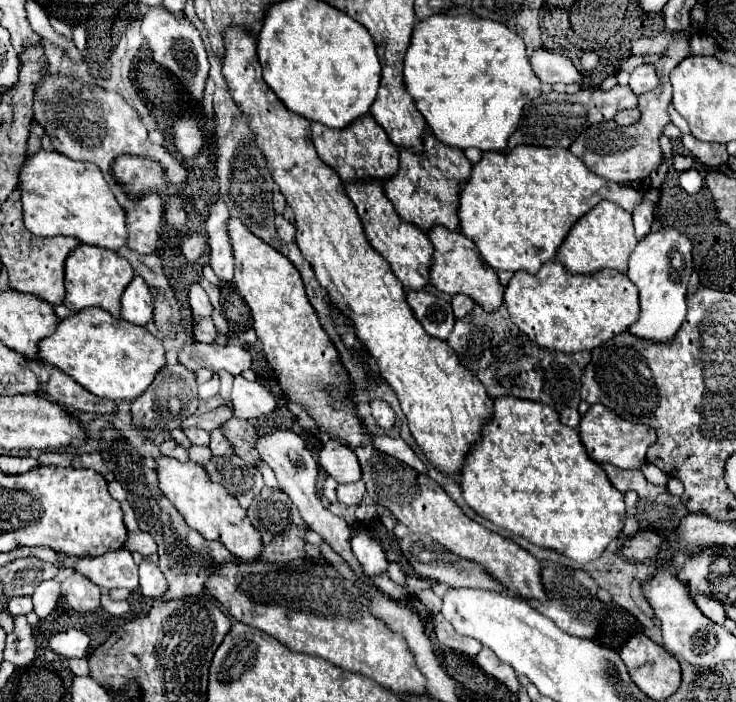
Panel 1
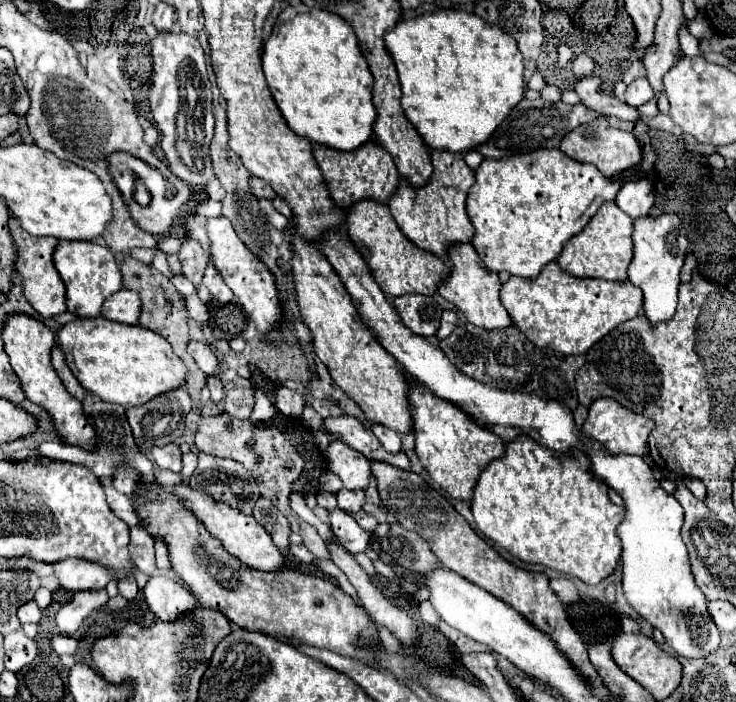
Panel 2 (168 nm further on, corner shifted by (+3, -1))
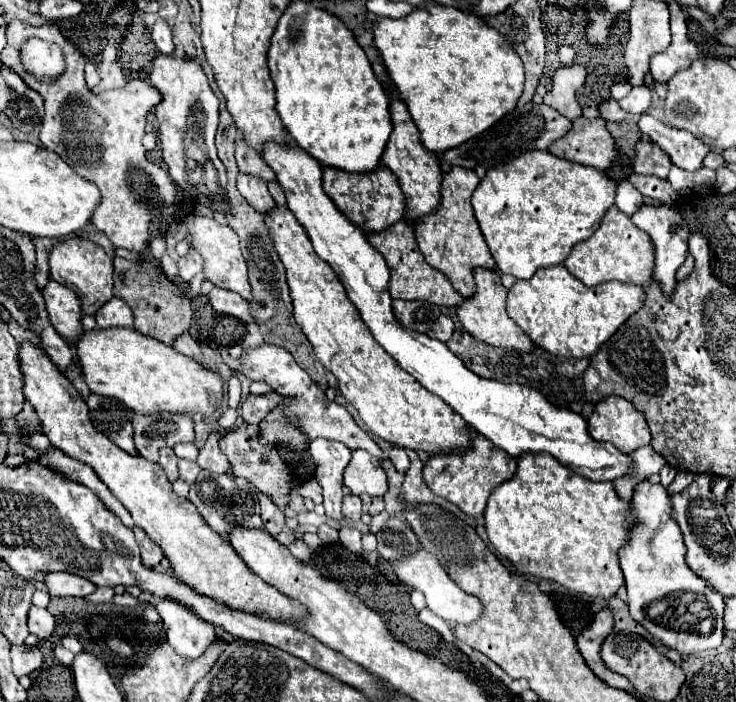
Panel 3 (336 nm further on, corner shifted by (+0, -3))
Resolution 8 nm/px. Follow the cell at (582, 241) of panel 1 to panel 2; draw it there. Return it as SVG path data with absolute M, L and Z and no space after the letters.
M606 201L598 213L590 219L590 223L574 235L562 249L558 257L558 265L574 275L574 277L602 277L602 279L612 279L612 281L624 281L626 271L632 259L632 219L616 207L614 201Z

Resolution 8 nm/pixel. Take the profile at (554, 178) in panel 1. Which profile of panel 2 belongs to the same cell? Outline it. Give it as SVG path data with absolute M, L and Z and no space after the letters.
M538 149L536 153L512 155L504 159L484 159L476 169L476 183L468 191L466 211L476 229L472 245L484 265L496 273L506 271L518 277L536 277L542 267L558 259L564 243L580 233L604 201L614 201L620 181L606 179L594 165L570 159L558 149Z

